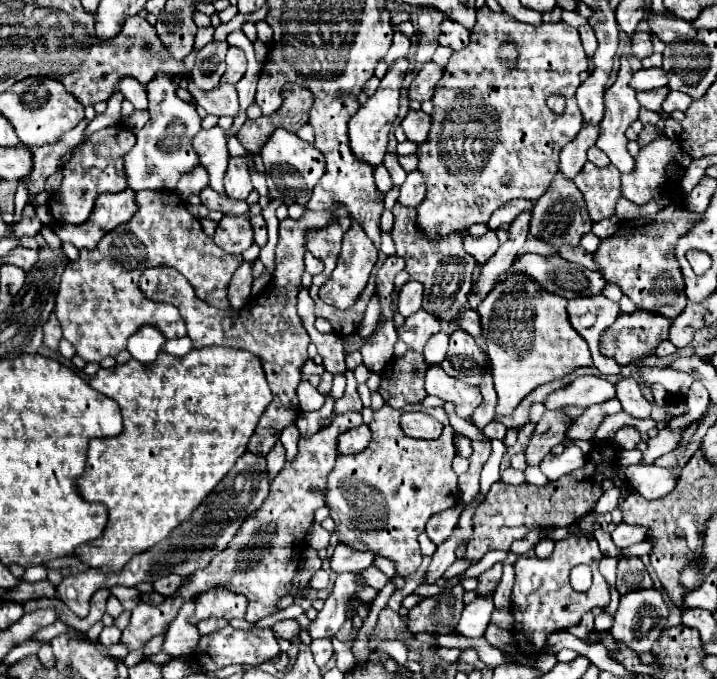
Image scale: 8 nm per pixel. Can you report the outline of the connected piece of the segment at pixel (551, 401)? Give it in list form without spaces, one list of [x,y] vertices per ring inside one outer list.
[[[586,375],[576,378],[568,388],[550,394],[546,400],[546,408],[548,410],[560,410],[564,406],[588,408],[615,396],[616,390],[611,382],[598,376]]]

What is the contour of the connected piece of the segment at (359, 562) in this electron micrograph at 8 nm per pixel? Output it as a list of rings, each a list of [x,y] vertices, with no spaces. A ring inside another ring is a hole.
[[[336,546],[332,558],[330,558],[330,568],[336,572],[336,574],[342,574],[342,572],[352,572],[352,574],[360,574],[362,570],[366,570],[370,564],[374,562],[374,556],[368,554],[368,552],[358,552],[358,550],[352,550],[348,546]]]

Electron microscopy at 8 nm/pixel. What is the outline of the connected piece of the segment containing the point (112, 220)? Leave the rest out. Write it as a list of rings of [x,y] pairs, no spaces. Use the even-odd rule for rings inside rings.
[[[126,188],[120,194],[100,194],[92,218],[84,226],[58,226],[54,232],[62,242],[70,242],[78,250],[94,250],[104,234],[128,222],[132,214],[136,214],[134,192]]]

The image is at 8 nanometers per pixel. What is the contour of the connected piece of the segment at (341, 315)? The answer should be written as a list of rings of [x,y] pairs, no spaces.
[[[326,268],[324,272],[326,272],[326,274],[314,276],[314,282],[312,282],[312,288],[310,288],[310,296],[312,296],[314,304],[316,304],[316,316],[326,318],[326,320],[332,324],[332,328],[334,328],[336,334],[340,334],[340,336],[350,336],[350,334],[354,334],[354,332],[358,330],[358,326],[360,326],[360,322],[362,322],[362,318],[364,318],[364,310],[366,310],[366,304],[368,304],[372,292],[374,292],[376,280],[374,280],[374,276],[370,278],[370,288],[364,290],[364,298],[360,298],[360,302],[356,302],[356,306],[352,306],[352,308],[348,308],[348,310],[336,310],[336,308],[324,304],[324,302],[318,298],[318,288],[320,288],[322,282],[328,278],[328,268]]]

